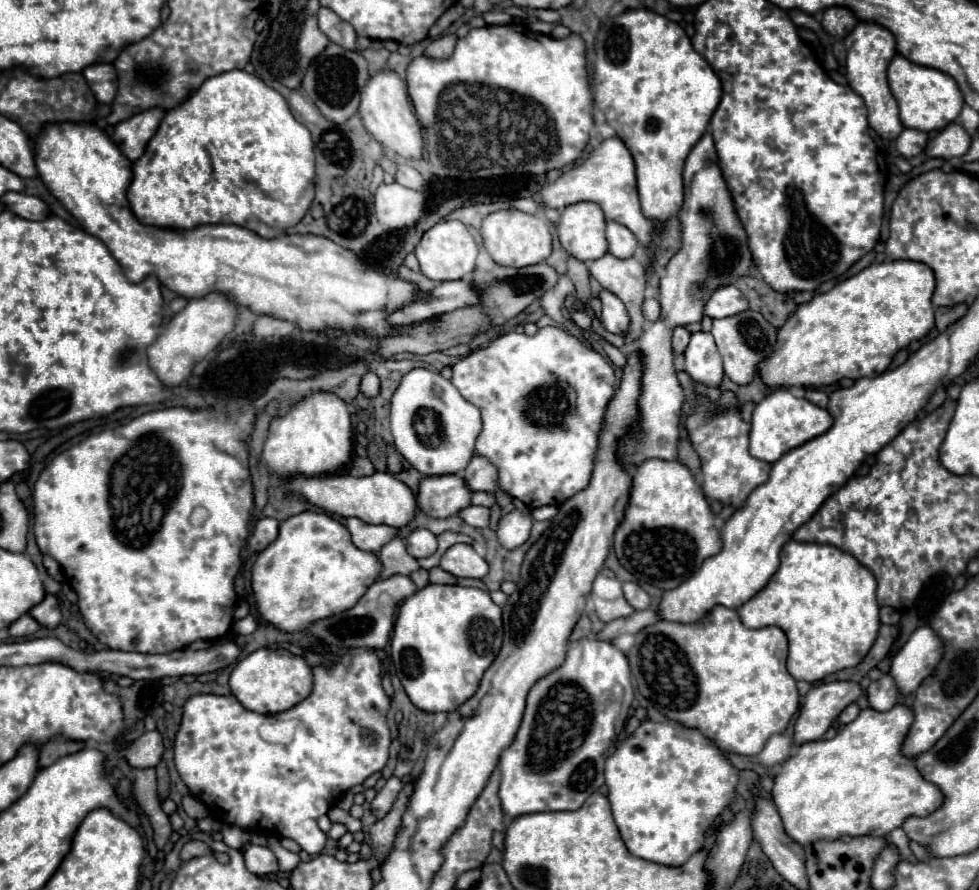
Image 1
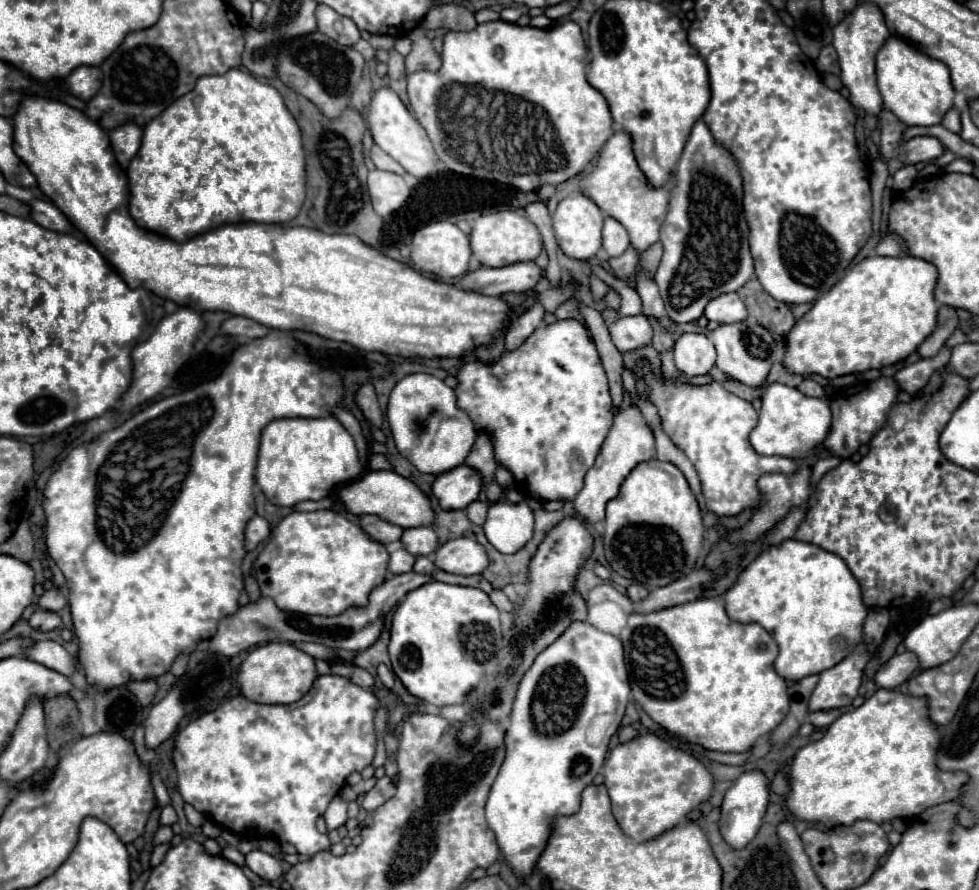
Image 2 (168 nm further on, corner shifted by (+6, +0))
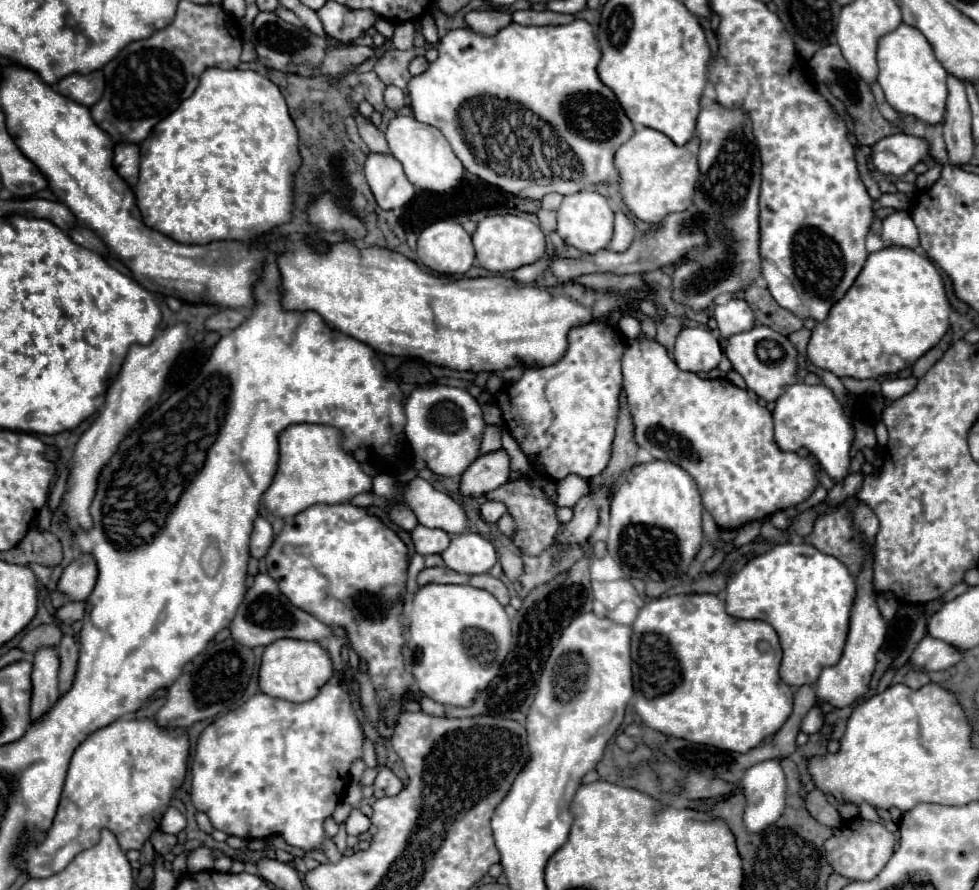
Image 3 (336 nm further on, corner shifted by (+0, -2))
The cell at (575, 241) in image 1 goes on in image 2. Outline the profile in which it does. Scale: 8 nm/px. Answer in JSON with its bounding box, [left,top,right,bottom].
[553,194,605,260]

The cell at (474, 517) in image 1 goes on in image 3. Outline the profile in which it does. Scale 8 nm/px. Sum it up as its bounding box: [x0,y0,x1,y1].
[481,500,507,522]

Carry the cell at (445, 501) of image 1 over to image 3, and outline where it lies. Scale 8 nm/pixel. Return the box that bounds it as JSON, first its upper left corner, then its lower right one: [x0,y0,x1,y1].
[461,448,511,496]

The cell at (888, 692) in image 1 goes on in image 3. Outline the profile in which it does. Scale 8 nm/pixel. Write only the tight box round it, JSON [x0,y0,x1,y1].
[911,634,963,670]

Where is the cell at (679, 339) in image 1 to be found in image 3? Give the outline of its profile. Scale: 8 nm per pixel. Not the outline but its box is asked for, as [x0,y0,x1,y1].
[615,128,699,224]

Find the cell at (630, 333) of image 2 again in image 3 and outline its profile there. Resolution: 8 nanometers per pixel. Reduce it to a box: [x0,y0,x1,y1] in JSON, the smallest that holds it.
[623,336,819,530]

